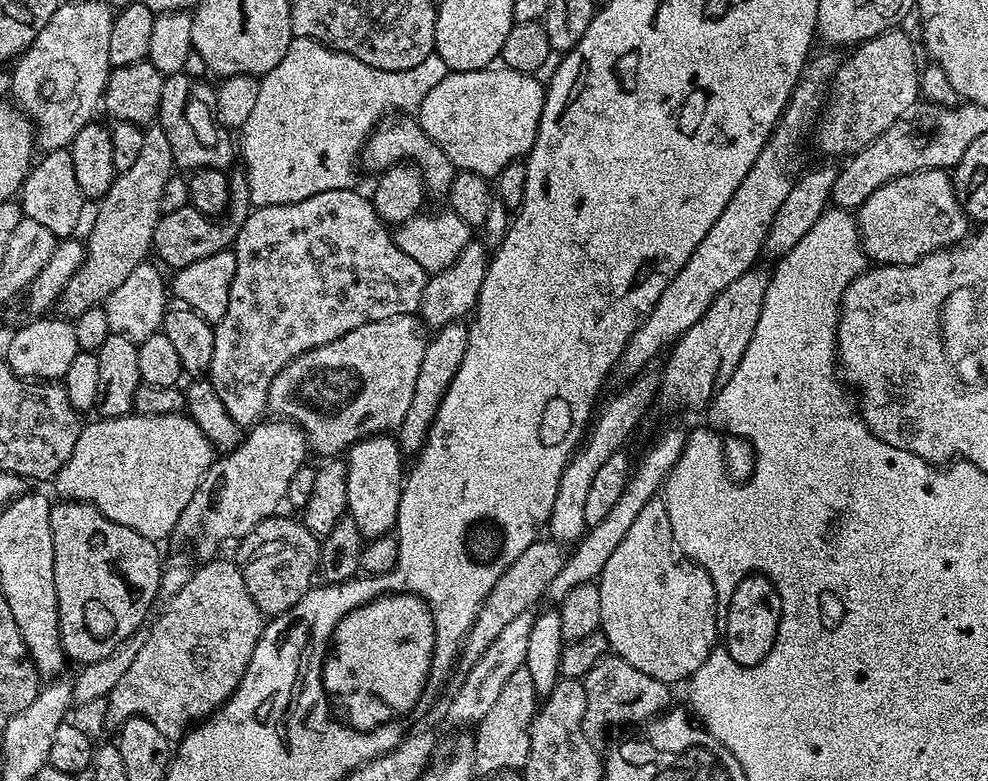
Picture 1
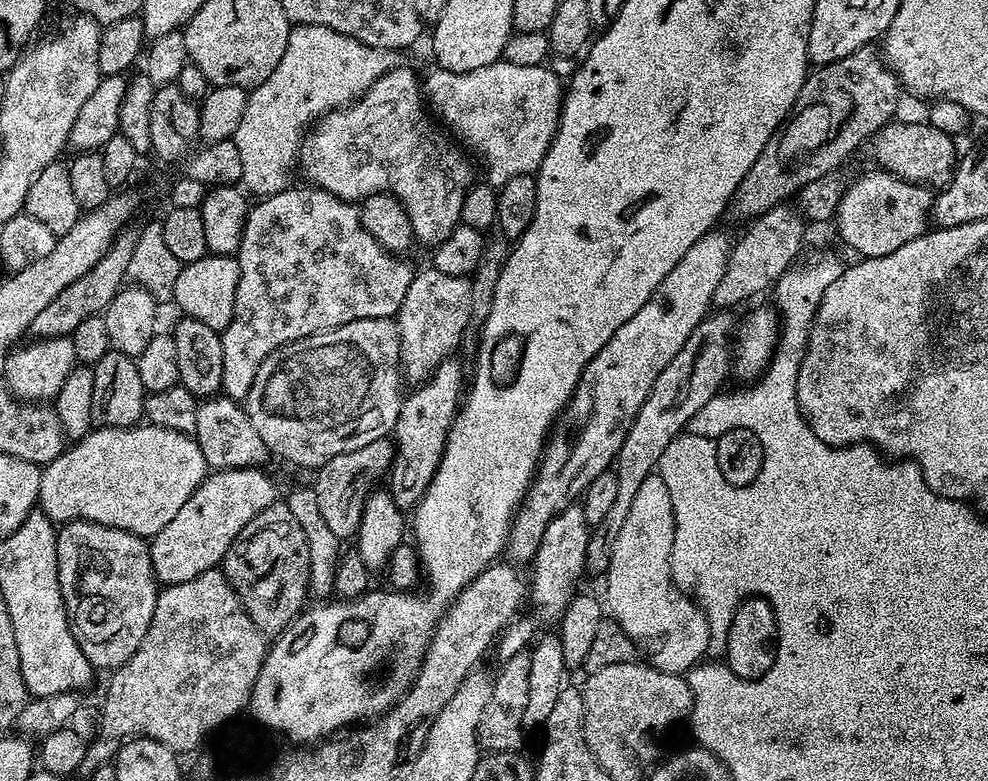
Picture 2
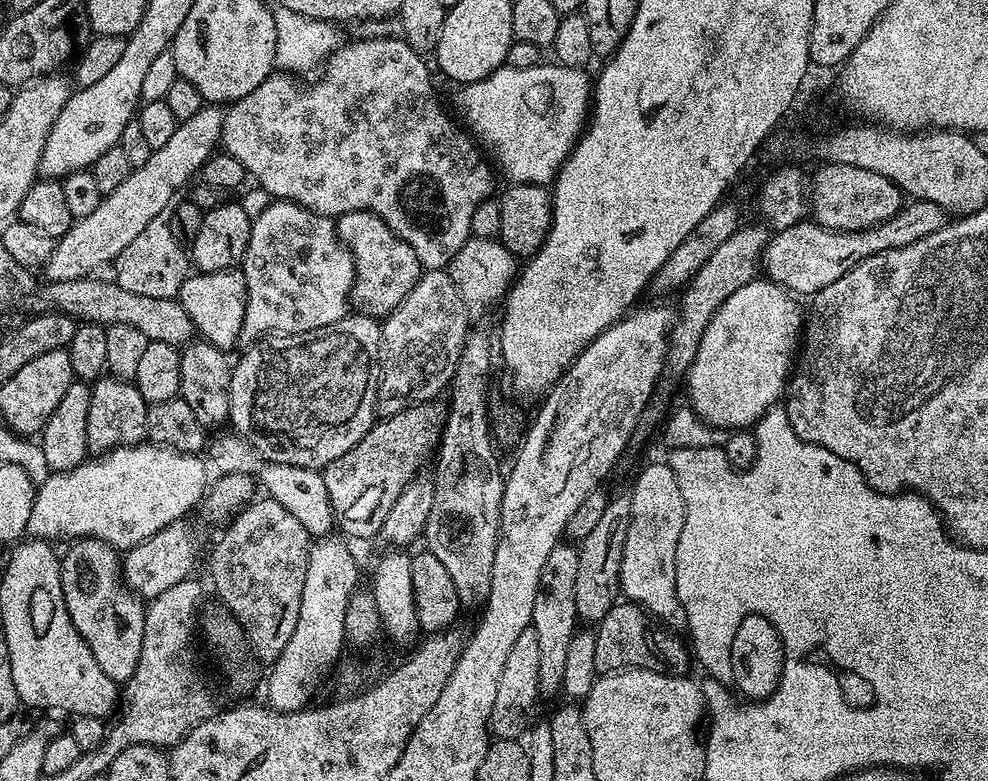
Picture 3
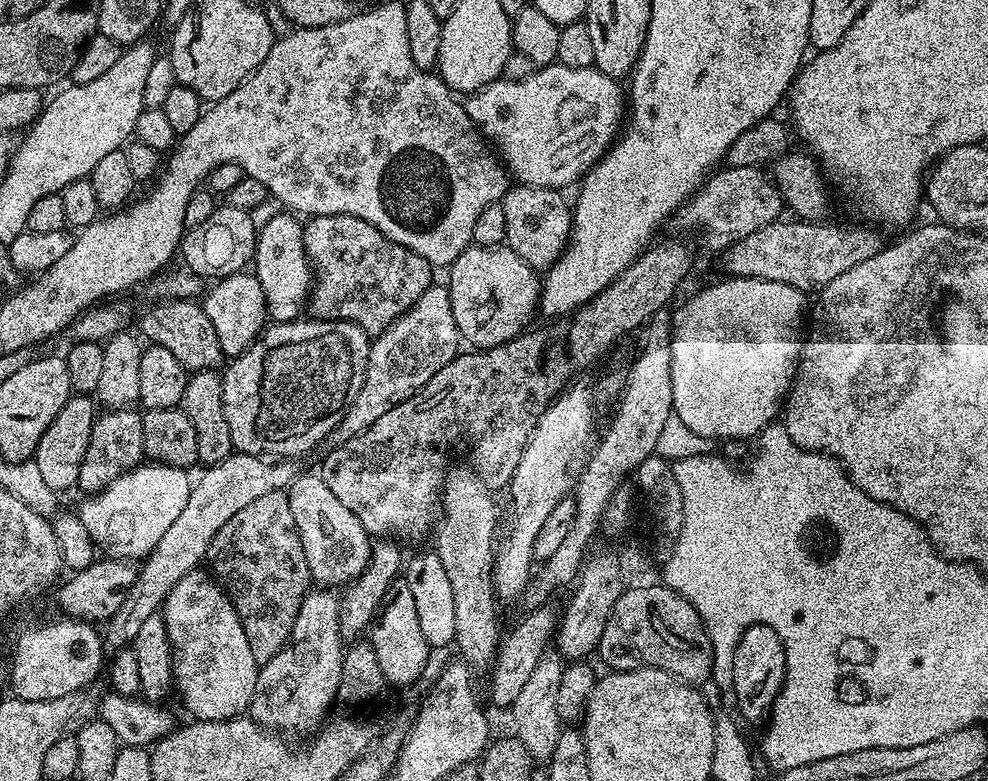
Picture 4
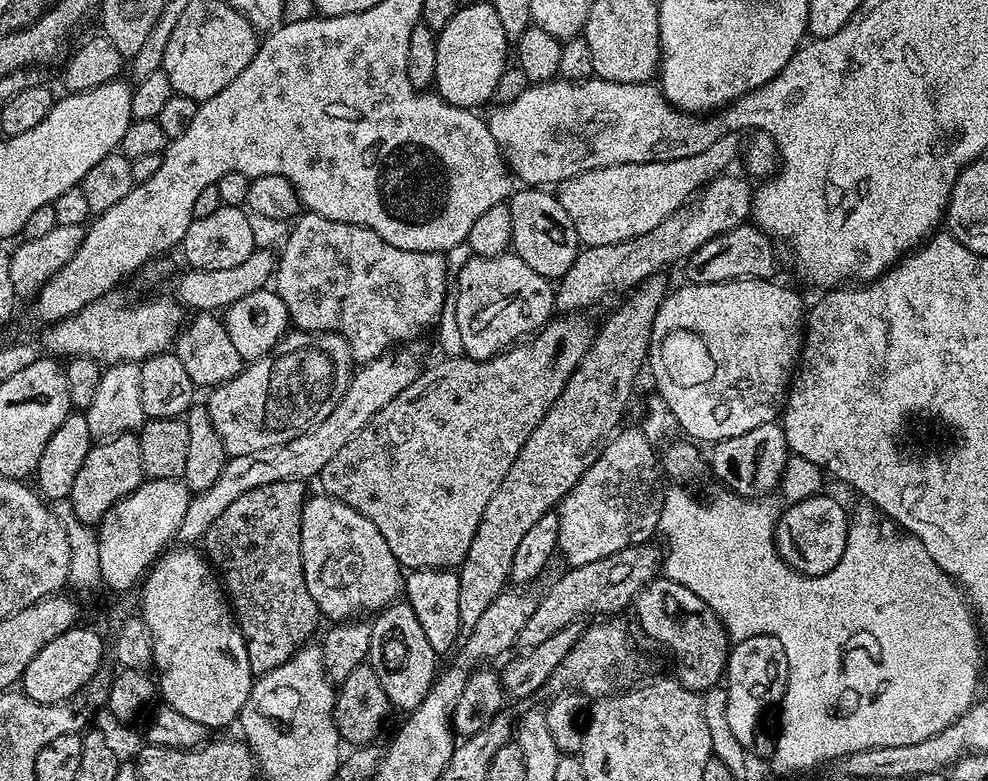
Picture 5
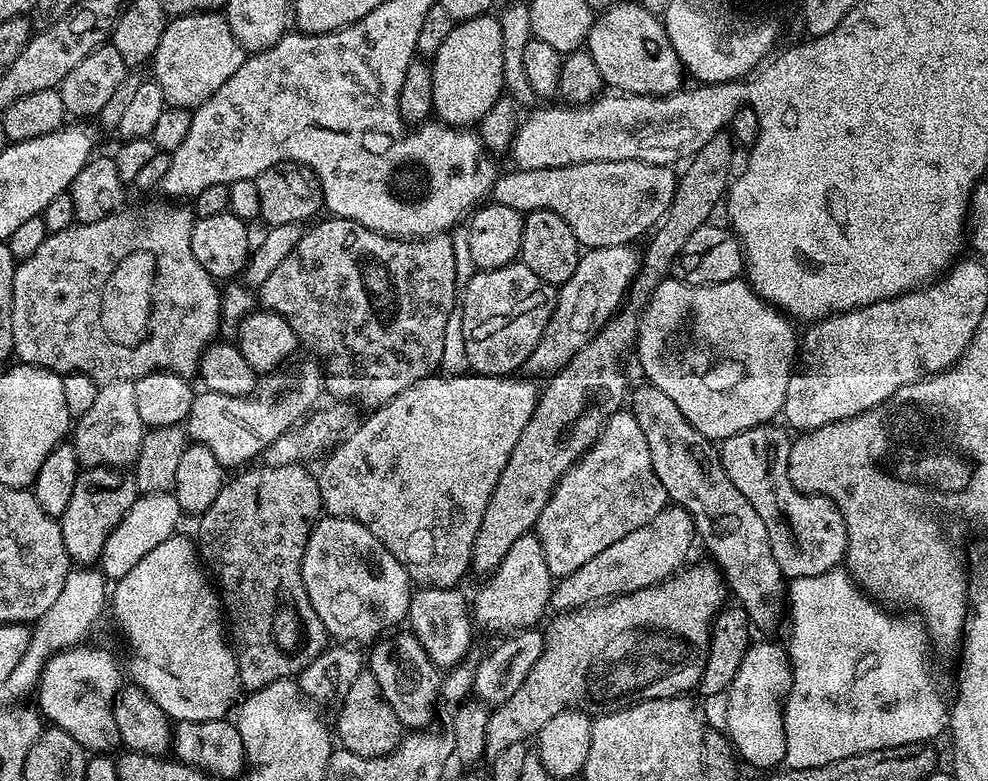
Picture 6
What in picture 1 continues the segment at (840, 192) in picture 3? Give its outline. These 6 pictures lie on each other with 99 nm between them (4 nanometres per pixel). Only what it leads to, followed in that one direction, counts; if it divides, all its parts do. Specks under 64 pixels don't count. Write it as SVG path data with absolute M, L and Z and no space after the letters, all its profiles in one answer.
M927 168L925 171L916 171L914 174L900 175L898 178L892 179L885 186L880 186L878 190L874 190L873 194L870 194L869 198L867 198L866 202L863 203L862 207L857 209L856 217L857 227L860 230L861 243L864 246L865 257L869 261L872 261L880 266L886 264L913 264L930 252L936 252L940 248L951 247L954 244L960 243L960 241L969 235L970 232L970 221L964 212L964 208L957 200L955 183L953 182L951 175L945 169L938 168Z

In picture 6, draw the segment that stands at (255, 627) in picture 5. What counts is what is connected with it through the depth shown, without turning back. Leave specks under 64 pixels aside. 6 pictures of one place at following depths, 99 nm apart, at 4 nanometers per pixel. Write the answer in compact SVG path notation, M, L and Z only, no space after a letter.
M304 464L259 467L249 467L247 470L244 470L249 470L249 472L241 471L238 474L241 474L241 476L236 477L234 480L229 479L225 483L224 489L218 494L218 498L214 498L214 502L206 509L203 516L199 517L197 524L200 525L197 526L196 532L194 531L194 540L198 545L198 555L206 565L207 571L210 573L211 579L218 589L222 608L226 613L226 624L230 629L230 643L236 653L236 661L238 662L240 687L248 692L257 692L262 686L270 686L270 682L299 677L300 671L306 666L310 666L310 662L314 662L314 658L318 658L318 654L323 652L330 644L328 631L322 626L322 618L318 618L318 614L314 614L314 606L310 602L310 598L306 594L306 586L302 582L302 558L312 533L312 527L316 525L316 521L322 512L320 491L316 481L317 473L313 469L311 472L308 469L311 467Z

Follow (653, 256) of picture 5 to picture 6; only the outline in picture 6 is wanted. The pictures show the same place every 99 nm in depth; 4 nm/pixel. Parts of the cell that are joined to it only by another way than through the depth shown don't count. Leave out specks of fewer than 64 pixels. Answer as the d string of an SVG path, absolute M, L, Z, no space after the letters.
M623 244L609 248L589 248L581 255L574 274L570 274L570 278L559 285L556 308L550 314L550 322L546 322L546 330L538 346L534 346L530 358L526 358L523 371L529 377L548 378L559 372L606 326L624 304L632 280L640 268L641 257L634 249Z

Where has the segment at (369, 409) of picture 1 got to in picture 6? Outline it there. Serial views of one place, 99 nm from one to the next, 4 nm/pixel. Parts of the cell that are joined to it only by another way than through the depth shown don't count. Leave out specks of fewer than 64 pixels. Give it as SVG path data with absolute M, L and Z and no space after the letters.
M312 358L300 359L293 359L275 372L261 375L255 393L250 396L197 391L186 421L189 441L209 447L226 470L239 469L252 462L247 460L255 456L257 459L279 436L286 434L286 430L296 427L309 415L321 403L320 395L325 395L321 365Z

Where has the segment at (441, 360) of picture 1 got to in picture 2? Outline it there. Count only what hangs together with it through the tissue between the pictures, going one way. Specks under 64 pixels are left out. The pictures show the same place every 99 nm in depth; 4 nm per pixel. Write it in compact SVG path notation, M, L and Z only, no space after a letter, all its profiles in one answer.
M456 358L444 360L428 375L427 380L420 381L411 389L412 393L409 396L407 393L401 399L398 422L394 429L392 467L386 476L386 481L388 480L386 491L392 495L394 502L401 510L415 509L416 504L422 498L422 494L426 494L426 490L438 470L438 462L444 456L444 447L448 441L448 431L452 428L452 423L462 403L462 384L460 388L460 382L463 374L464 377L466 374L463 370L463 366L456 361Z

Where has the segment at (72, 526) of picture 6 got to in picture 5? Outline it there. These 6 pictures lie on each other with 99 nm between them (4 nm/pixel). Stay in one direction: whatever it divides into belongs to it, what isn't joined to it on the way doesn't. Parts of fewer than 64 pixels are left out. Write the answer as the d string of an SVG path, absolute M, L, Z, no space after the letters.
M123 432L112 436L109 440L93 443L86 454L86 462L74 477L74 490L70 497L74 506L74 514L84 524L99 525L109 510L122 498L126 498L138 486L144 483L146 477L142 470L142 450L140 437L134 432Z

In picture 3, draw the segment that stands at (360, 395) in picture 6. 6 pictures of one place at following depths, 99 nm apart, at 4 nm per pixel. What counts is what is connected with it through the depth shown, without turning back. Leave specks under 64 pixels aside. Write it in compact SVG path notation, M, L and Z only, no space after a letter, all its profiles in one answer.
M347 212L335 217L335 222L338 238L350 249L356 263L356 281L352 287L351 298L355 311L373 318L387 318L420 280L422 265L418 254L414 254L411 246L398 238L398 234L394 234L394 230L390 230L390 226L386 226L386 222L382 222L382 218L378 218L378 214L373 212Z

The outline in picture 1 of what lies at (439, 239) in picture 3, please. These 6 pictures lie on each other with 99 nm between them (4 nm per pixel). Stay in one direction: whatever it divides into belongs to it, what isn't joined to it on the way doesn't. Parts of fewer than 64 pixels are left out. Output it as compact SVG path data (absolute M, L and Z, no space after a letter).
M396 114L376 125L376 129L364 144L362 164L363 167L365 164L372 174L379 174L385 168L405 162L411 162L420 169L425 189L429 193L447 194L458 171L450 158L446 158L446 154L442 154L440 147L428 137L426 130L422 130L419 119L408 114Z

